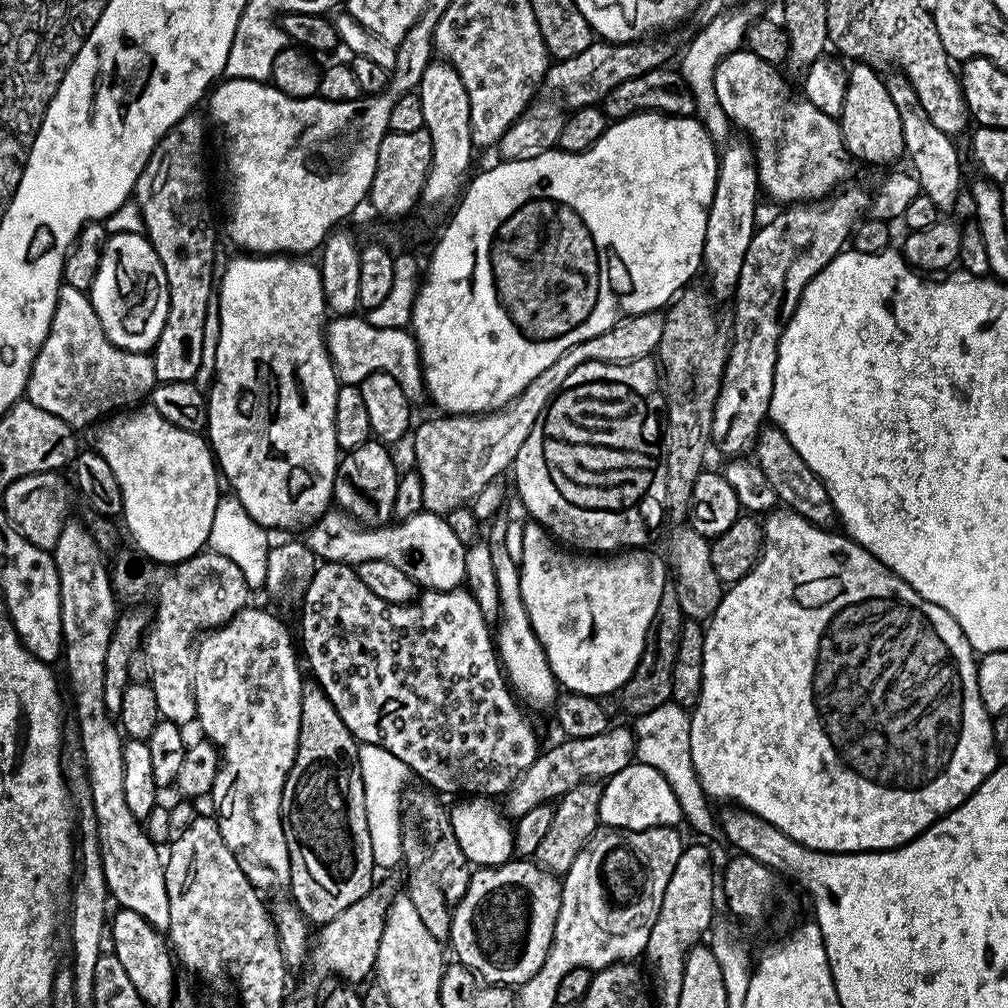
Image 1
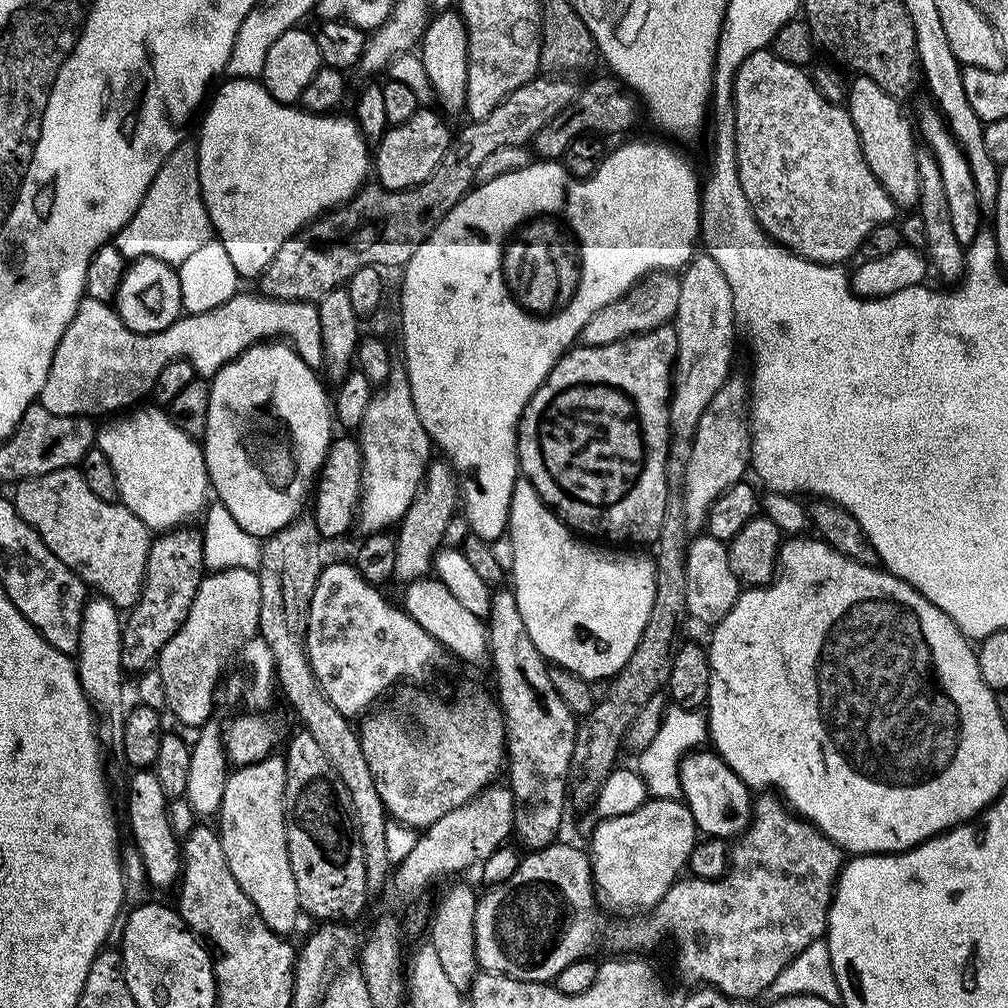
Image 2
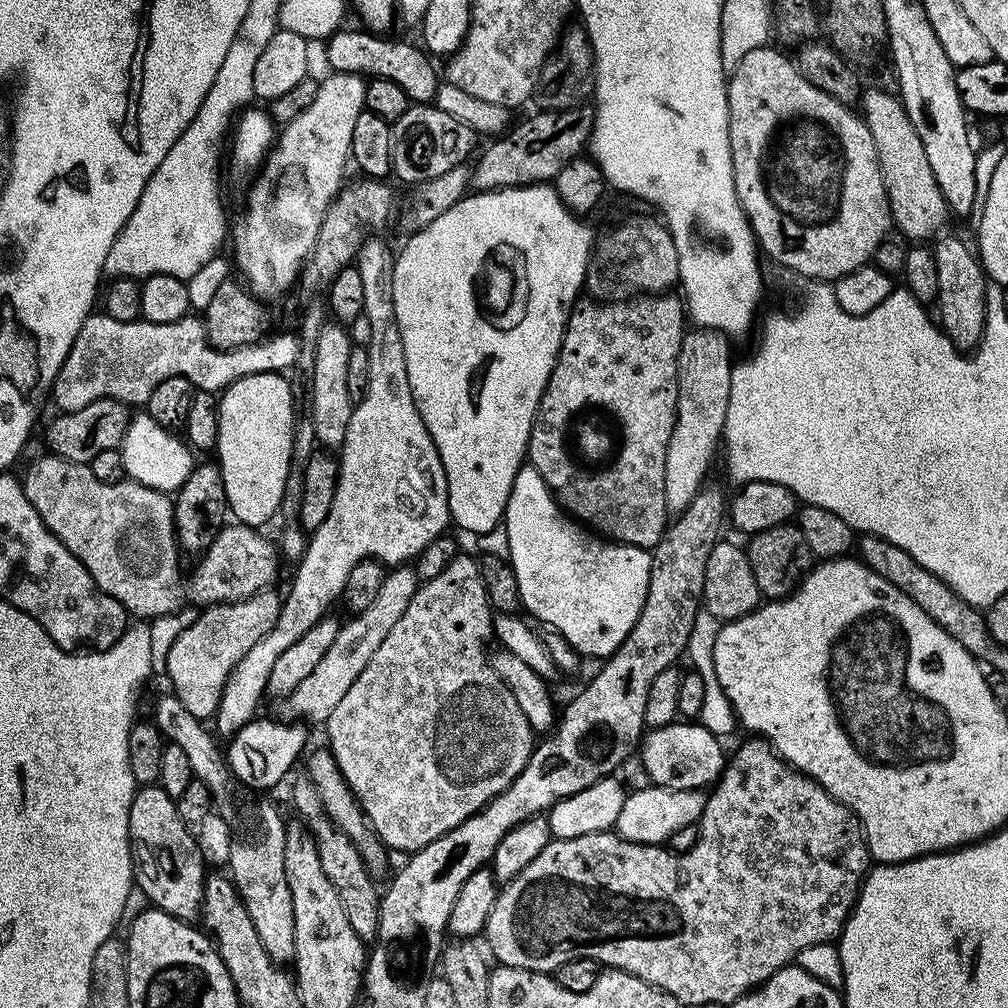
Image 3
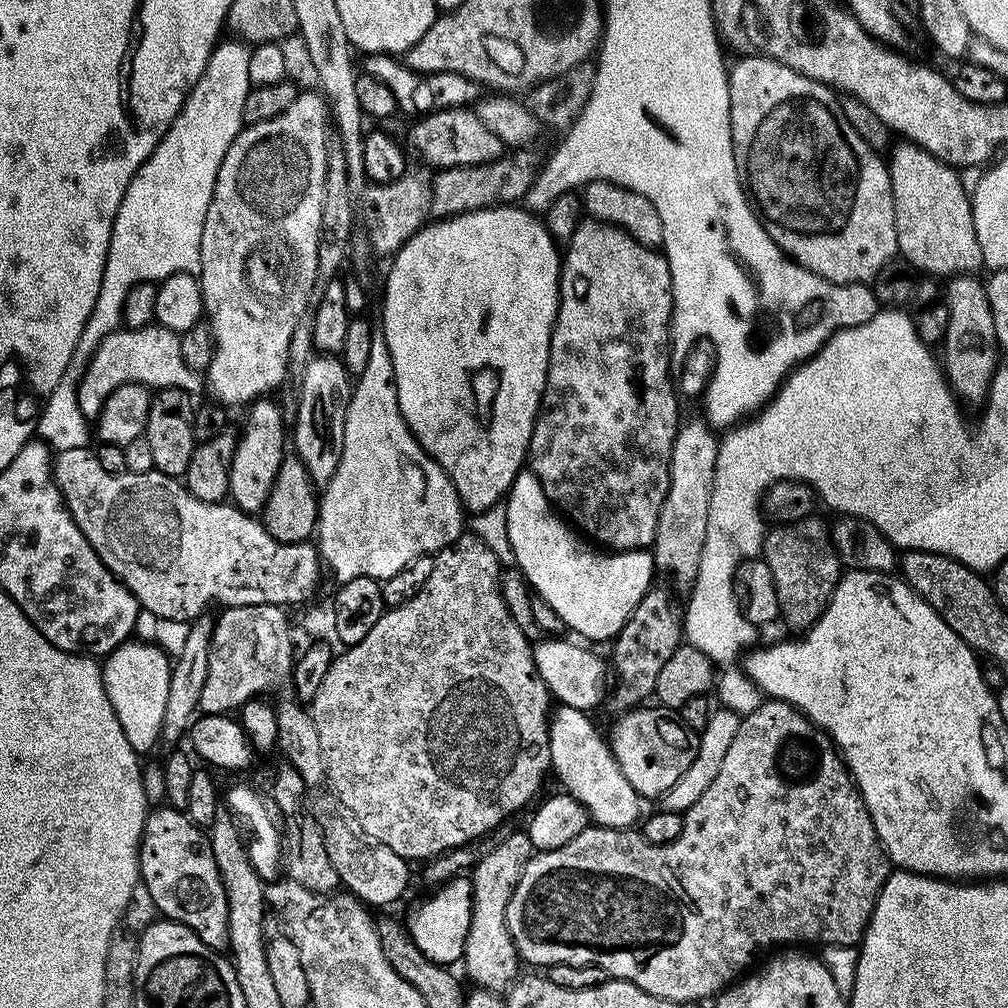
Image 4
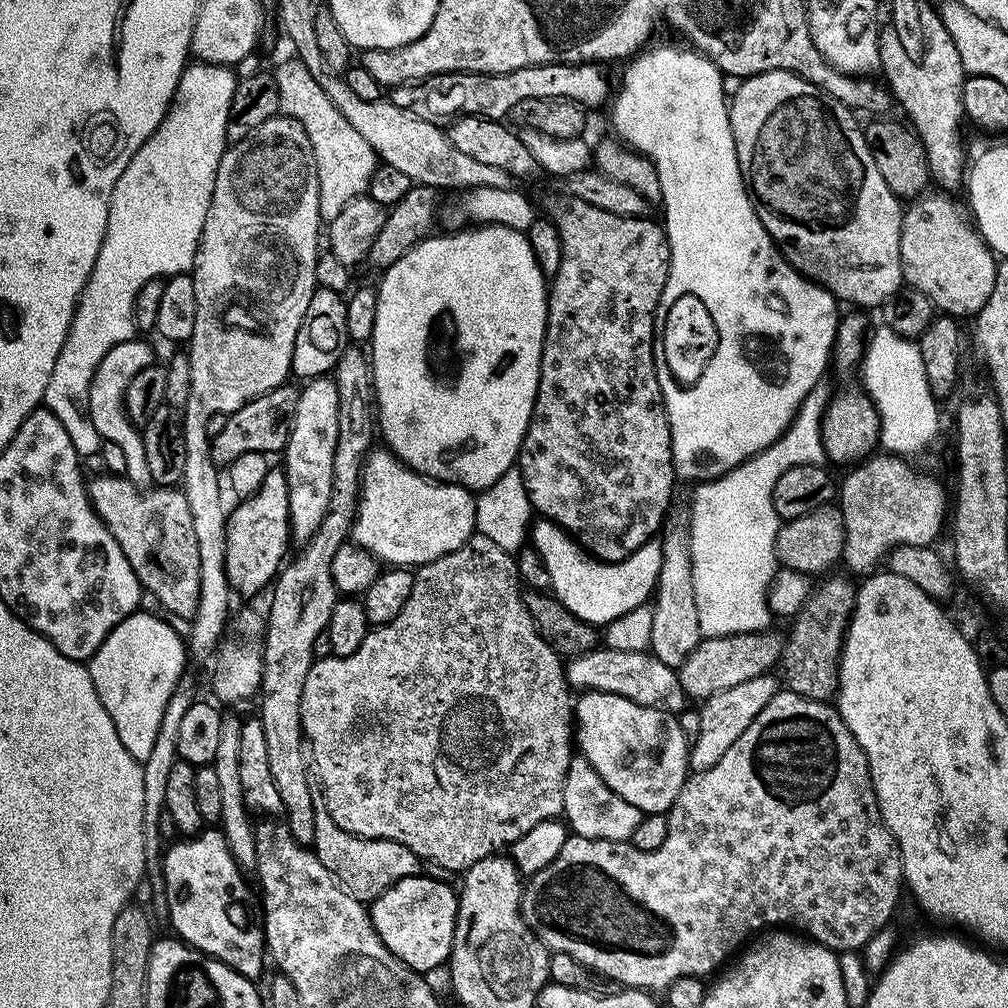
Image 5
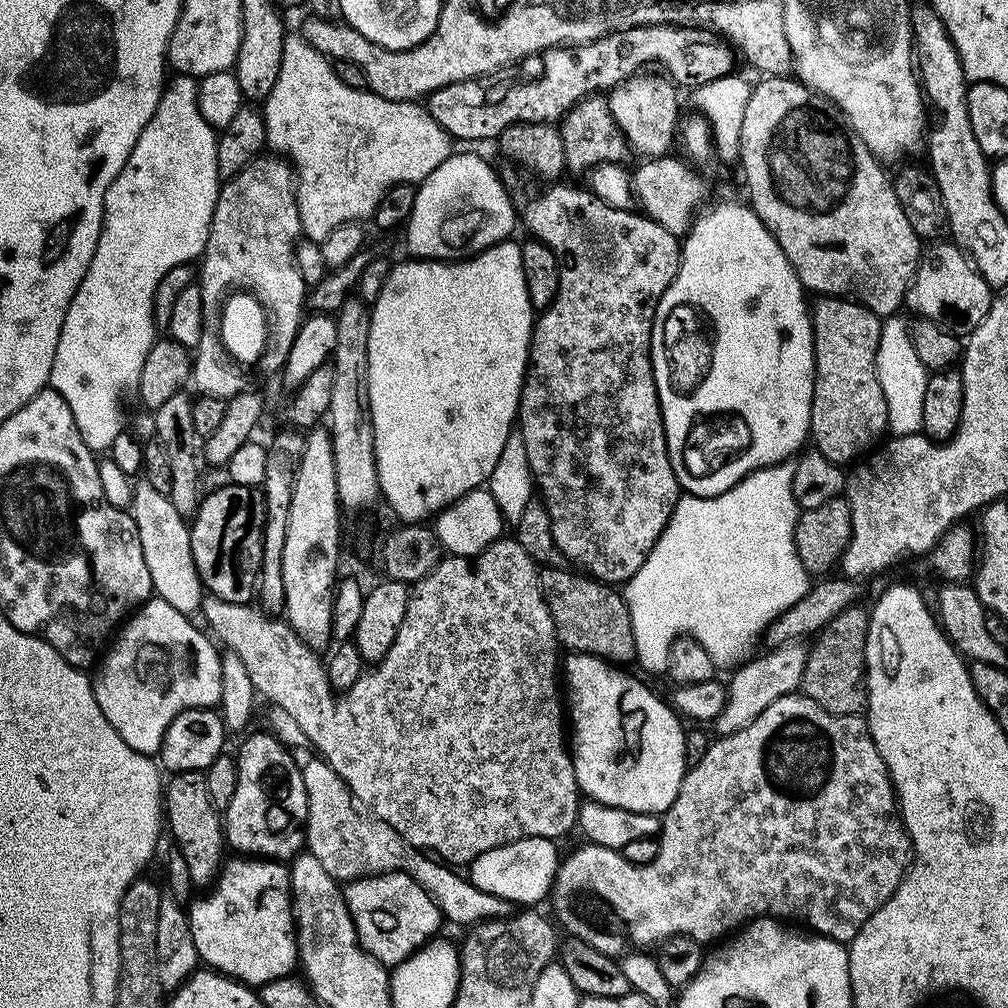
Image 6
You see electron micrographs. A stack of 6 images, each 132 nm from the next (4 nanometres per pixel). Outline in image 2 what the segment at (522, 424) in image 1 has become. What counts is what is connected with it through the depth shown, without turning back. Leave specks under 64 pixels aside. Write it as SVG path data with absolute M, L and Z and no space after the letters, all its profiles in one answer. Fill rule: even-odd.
M653 274L636 285L627 296L616 300L610 306L598 310L590 322L580 331L579 343L583 346L606 346L627 336L640 336L655 328L671 325L678 310L680 278L676 274ZM433 459L428 465L424 487L400 521L395 535L398 555L394 561L394 577L397 581L423 580L433 571L434 557L444 543L446 526L449 525L450 518L457 514L461 504L462 488L457 473L447 459Z

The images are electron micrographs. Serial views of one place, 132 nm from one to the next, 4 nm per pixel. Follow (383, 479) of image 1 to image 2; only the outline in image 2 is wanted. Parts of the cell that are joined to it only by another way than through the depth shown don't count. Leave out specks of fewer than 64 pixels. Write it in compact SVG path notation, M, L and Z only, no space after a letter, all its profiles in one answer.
M337 435L328 447L328 456L320 468L314 485L314 499L310 504L311 518L317 524L323 539L328 542L346 535L354 528L360 510L360 494L364 490L364 450L360 447L359 439L352 437L351 440L348 437L351 435L340 435Z

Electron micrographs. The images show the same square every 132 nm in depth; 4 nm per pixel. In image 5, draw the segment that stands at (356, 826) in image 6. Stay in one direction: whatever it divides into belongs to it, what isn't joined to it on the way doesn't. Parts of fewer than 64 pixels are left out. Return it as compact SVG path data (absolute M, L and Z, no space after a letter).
M320 802L316 805L314 818L314 838L312 839L316 856L338 878L338 882L355 900L371 902L377 900L392 884L402 878L415 876L421 871L422 861L406 846L393 840L367 840L361 836L342 830L330 818L326 806Z

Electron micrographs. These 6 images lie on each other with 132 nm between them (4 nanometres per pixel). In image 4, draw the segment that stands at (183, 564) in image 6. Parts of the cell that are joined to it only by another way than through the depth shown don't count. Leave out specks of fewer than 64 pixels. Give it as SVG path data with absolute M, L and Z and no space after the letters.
M149 326L146 328L124 328L111 332L88 359L80 378L78 406L89 418L99 417L106 398L118 386L133 382L184 382L190 370L182 358L180 337L169 328Z

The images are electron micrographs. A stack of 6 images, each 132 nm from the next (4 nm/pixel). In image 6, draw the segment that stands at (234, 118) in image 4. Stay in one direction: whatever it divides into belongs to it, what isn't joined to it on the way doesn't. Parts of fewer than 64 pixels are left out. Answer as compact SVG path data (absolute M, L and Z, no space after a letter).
M179 74L173 77L173 80L171 77L165 83L164 93L160 96L150 122L146 122L142 134L138 134L138 142L134 142L134 150L130 150L130 158L126 166L122 166L118 178L114 178L114 182L110 182L110 190L106 190L104 221L98 238L98 246L94 250L94 258L90 258L86 278L82 278L82 286L78 286L78 294L74 294L70 302L70 310L66 310L66 322L62 322L62 334L58 334L58 350L54 350L54 366L50 370L48 383L55 392L62 394L62 398L66 398L66 406L70 406L70 414L74 414L74 426L78 426L78 434L82 434L82 442L86 442L86 446L94 454L107 453L112 447L114 438L118 438L118 434L125 431L126 424L124 424L124 412L120 409L120 399L123 398L124 392L131 393L135 389L138 378L142 374L142 366L158 339L158 329L154 318L154 294L158 290L158 282L162 282L166 270L174 270L174 266L179 264L192 264L197 258L203 257L204 247L210 234L210 222L214 218L214 206L220 193L222 177L218 170L218 158L216 157L218 132L217 129L207 124L202 118L201 111L198 110L197 77Z

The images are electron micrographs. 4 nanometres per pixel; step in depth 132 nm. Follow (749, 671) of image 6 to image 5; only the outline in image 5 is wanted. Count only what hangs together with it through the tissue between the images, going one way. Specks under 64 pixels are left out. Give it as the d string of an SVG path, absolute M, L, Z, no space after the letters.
M765 674L751 678L748 682L714 694L699 705L702 722L688 749L688 767L692 772L701 772L714 766L714 762L718 762L718 758L722 758L722 754L726 754L726 750L730 750L730 746L734 746L734 742L742 738L742 730L746 730L746 726L750 726L750 722L758 718L762 706L766 706L766 702L774 698L778 690L774 677L775 675Z

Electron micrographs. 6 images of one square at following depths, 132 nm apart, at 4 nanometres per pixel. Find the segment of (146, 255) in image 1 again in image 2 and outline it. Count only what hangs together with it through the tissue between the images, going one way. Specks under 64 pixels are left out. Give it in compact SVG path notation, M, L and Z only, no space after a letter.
M142 256L125 267L124 277L116 292L116 312L122 322L135 332L164 332L181 315L177 269L171 264Z

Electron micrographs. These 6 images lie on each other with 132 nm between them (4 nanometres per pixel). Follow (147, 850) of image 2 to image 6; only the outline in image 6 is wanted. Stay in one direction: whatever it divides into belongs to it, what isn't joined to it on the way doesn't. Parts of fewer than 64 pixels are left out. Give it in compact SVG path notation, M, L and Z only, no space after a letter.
M225 859L215 884L201 895L205 895L201 900L193 899L187 905L194 946L198 946L200 959L209 969L249 986L293 975L298 953L288 870L289 865L278 860Z

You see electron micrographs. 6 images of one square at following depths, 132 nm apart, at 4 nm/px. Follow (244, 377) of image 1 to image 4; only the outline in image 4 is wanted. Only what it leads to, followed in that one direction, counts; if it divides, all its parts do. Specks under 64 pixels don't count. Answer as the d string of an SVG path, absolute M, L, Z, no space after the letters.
M279 411L252 412L248 416L248 425L244 433L239 433L236 441L236 453L232 459L232 471L228 474L228 491L231 503L249 514L256 514L268 501L272 483L286 455L284 449L286 429Z

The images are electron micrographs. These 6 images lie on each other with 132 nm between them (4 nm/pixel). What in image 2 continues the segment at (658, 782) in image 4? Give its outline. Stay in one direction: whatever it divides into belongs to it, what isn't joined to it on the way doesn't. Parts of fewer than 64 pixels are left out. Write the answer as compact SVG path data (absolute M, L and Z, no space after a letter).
M697 750L680 761L678 775L682 799L688 805L697 829L708 838L736 838L748 831L752 823L753 793L748 785L726 766L715 751Z

